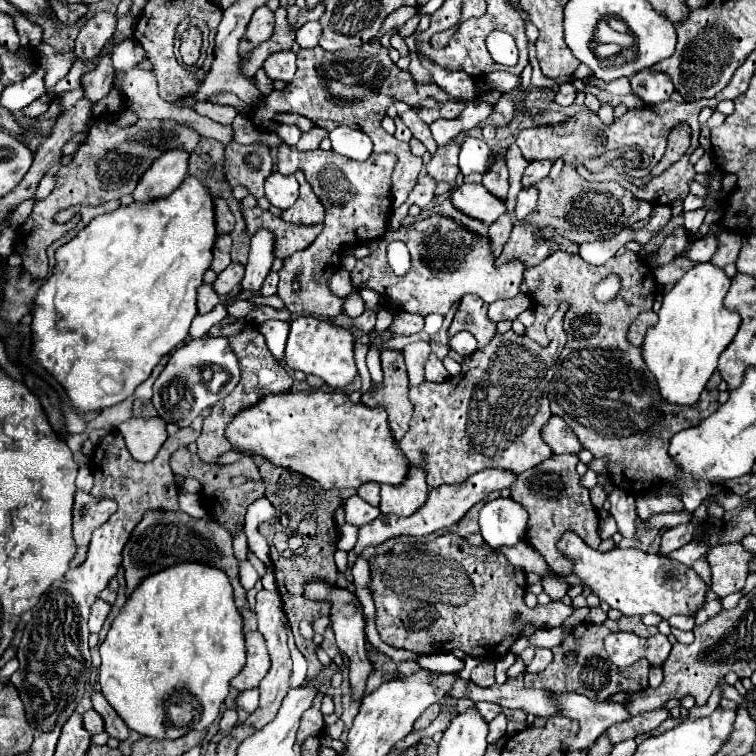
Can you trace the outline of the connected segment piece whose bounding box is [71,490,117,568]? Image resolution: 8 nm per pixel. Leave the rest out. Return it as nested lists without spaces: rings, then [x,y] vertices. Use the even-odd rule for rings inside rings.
[[[83,490],[75,492],[73,504],[73,538],[77,544],[77,554],[71,560],[71,566],[81,566],[85,562],[87,546],[95,528],[109,520],[109,516],[117,510],[117,502],[109,498],[95,498]]]

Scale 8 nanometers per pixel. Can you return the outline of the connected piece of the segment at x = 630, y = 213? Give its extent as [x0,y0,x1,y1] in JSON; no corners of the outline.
[521,163,651,244]

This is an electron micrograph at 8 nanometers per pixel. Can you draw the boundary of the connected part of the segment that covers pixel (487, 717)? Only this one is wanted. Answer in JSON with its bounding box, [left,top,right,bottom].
[475,702,501,722]

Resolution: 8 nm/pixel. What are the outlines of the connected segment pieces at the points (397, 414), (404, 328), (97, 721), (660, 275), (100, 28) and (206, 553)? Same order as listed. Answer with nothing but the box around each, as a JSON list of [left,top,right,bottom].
[[361,350,413,442],[391,312,425,336],[83,708,103,734],[653,258,697,286],[75,12,117,62],[123,510,247,608]]

